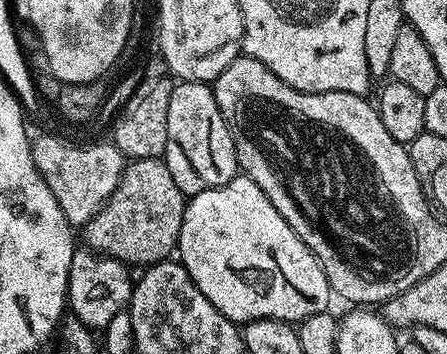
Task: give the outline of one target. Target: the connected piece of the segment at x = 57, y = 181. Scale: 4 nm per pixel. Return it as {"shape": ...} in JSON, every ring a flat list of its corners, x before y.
{"shape":[[42,135,30,145,34,168,52,189,52,197,60,205,71,228,81,229,112,197,124,170,124,157,113,142,90,143,87,147,73,147,61,143,54,135]]}

